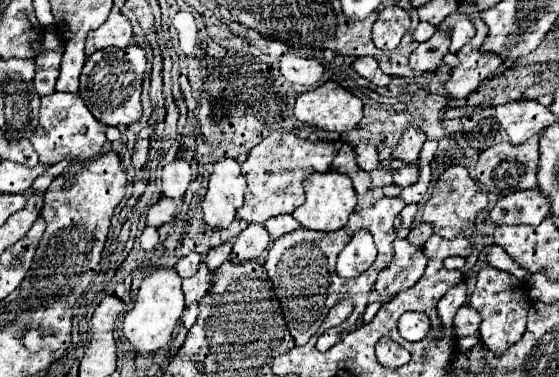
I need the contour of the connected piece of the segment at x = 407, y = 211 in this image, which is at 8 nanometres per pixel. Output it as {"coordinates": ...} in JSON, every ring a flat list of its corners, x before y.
{"coordinates":[[415,203,405,205,405,209,401,211,401,227,397,229,399,237,407,237,407,233,411,231,411,223,413,223,415,215,417,215,417,205]]}

